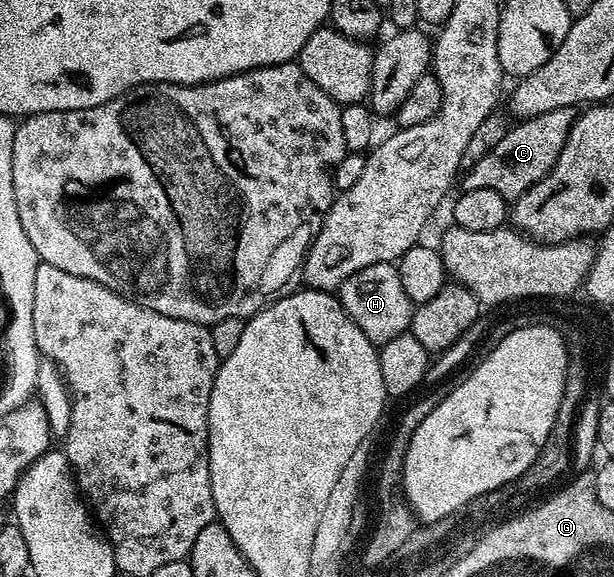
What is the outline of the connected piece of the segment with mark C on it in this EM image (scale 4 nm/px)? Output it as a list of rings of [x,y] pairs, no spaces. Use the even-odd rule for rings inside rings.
[[[563,107],[550,109],[550,113],[542,113],[538,117],[521,119],[513,122],[508,132],[498,145],[486,152],[477,164],[465,170],[462,175],[463,190],[494,189],[494,193],[502,193],[502,197],[514,201],[528,187],[534,186],[558,161],[558,153],[562,153],[562,145],[566,145],[566,137],[574,125],[577,108]]]

